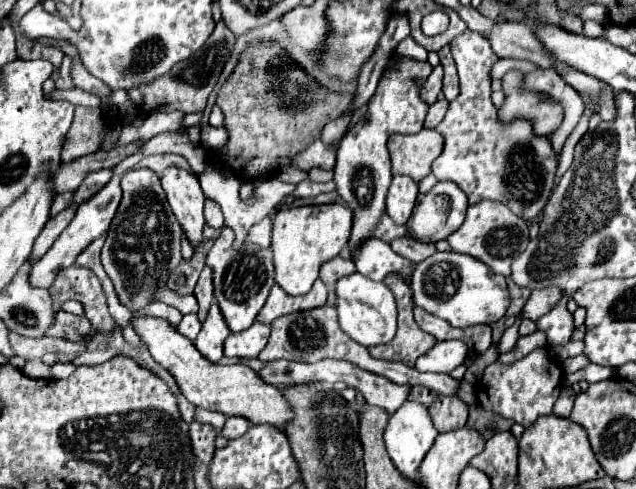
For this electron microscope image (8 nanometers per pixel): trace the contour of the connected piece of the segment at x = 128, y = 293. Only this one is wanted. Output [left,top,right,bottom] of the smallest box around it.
[101,170,181,312]

